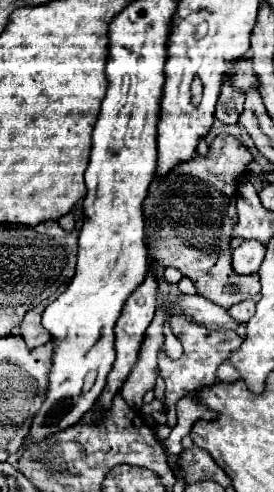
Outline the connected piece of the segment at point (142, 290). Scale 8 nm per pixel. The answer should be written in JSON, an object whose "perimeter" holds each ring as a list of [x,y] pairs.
{"perimeter":[[[149,272],[147,278],[145,278],[145,282],[133,292],[133,298],[129,298],[129,300],[125,302],[125,308],[123,308],[123,312],[121,312],[121,318],[119,318],[117,324],[115,324],[115,350],[117,350],[117,360],[115,360],[115,364],[113,364],[113,370],[111,370],[109,376],[107,376],[107,386],[105,386],[105,390],[103,390],[103,394],[101,394],[101,400],[99,400],[99,406],[101,406],[101,408],[107,408],[107,406],[111,404],[113,394],[115,394],[117,390],[121,390],[123,380],[127,378],[127,374],[131,372],[131,366],[133,366],[135,360],[137,360],[137,352],[139,352],[141,342],[143,342],[143,338],[145,338],[145,330],[147,330],[147,326],[151,324],[151,320],[153,320],[153,316],[155,316],[155,304],[157,304],[157,298],[155,298],[155,296],[157,296],[155,272]]]}

